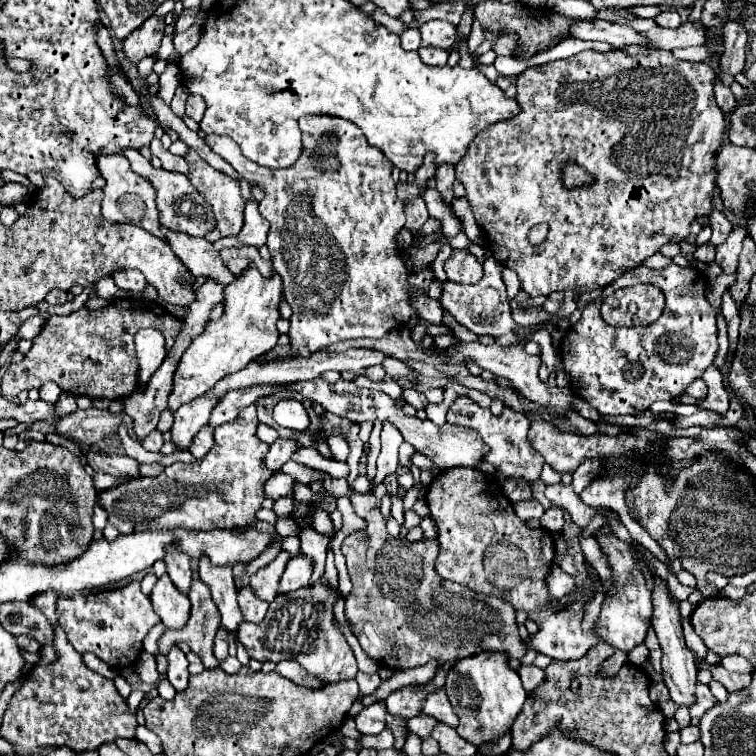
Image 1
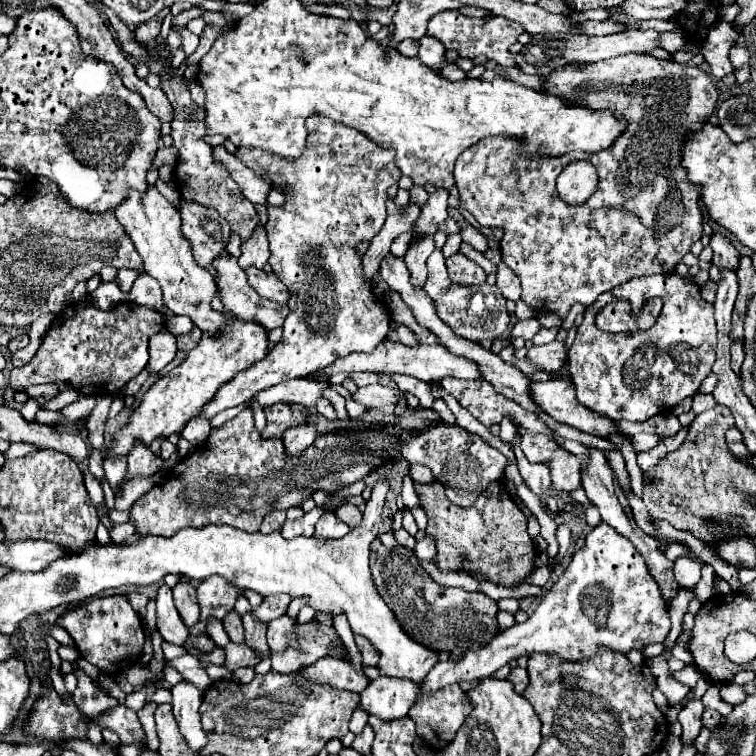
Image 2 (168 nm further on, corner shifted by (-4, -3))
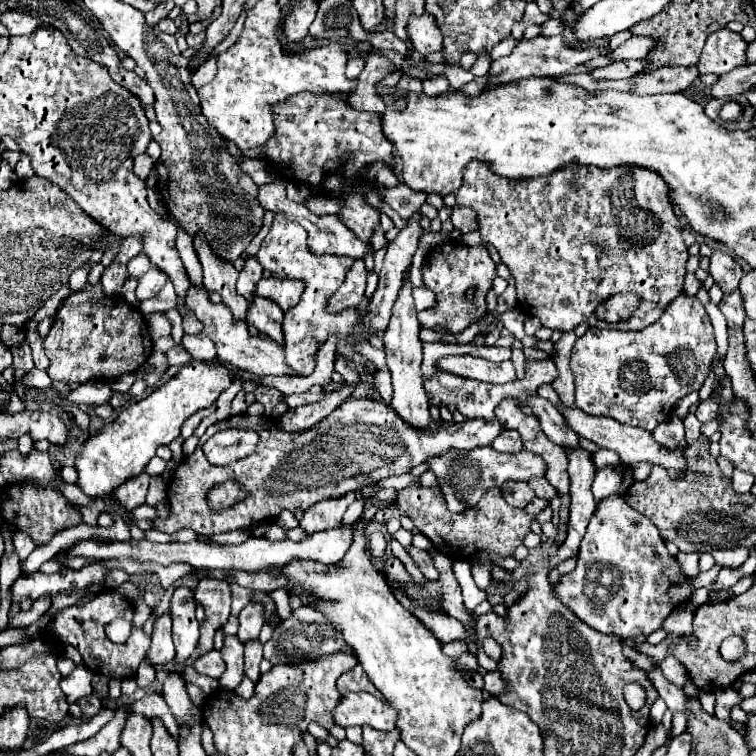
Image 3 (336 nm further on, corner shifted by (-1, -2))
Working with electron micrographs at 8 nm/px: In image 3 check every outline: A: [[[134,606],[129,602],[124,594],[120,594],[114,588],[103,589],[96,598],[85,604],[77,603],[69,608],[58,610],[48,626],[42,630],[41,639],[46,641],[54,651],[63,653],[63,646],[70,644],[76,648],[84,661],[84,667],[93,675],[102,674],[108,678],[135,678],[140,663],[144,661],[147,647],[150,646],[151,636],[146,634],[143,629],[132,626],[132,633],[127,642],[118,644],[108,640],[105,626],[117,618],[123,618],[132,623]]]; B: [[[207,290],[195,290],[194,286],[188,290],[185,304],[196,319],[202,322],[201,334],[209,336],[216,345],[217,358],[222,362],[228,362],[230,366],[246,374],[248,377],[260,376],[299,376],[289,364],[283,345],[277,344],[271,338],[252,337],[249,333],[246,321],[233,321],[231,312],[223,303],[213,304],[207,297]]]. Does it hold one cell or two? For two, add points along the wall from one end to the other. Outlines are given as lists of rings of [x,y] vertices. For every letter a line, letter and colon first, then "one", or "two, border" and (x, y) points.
A: one
B: one

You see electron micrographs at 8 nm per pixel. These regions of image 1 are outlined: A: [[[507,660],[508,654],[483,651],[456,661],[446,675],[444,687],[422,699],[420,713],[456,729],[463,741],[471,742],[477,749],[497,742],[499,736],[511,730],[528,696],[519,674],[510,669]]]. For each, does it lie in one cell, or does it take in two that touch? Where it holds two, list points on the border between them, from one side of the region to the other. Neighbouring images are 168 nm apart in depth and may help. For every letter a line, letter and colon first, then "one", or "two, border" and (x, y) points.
A: two, border (444, 686), (449, 703), (458, 718), (456, 728)

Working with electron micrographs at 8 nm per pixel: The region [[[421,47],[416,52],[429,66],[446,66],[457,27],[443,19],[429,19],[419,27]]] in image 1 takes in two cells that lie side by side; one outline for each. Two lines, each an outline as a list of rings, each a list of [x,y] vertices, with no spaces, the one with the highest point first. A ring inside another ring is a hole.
[[[429,19],[419,27],[421,46],[443,48],[450,51],[457,37],[457,27],[443,19]]]
[[[421,46],[416,51],[423,63],[429,66],[446,66],[450,51],[443,48]]]

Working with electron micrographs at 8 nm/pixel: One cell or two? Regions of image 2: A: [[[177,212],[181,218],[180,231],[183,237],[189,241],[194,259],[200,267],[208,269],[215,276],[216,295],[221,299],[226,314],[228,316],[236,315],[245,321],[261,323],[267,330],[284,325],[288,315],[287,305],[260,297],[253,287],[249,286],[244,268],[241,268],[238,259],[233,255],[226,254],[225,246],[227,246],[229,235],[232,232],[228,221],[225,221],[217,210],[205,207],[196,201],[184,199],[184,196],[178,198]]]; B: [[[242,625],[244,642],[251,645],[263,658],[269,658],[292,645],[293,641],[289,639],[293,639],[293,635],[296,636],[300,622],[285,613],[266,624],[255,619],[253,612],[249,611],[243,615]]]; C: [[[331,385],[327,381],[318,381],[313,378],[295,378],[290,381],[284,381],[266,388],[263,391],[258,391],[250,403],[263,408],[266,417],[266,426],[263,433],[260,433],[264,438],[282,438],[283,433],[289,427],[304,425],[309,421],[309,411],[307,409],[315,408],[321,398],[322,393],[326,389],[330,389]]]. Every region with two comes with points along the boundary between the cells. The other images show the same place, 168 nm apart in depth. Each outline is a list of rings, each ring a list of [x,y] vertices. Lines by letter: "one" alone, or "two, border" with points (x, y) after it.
A: two, border (225, 254), (220, 254), (211, 264), (215, 271), (215, 276)
B: two, border (268, 624), (266, 639), (270, 655)
C: two, border (263, 408), (277, 402), (297, 403), (307, 408)

